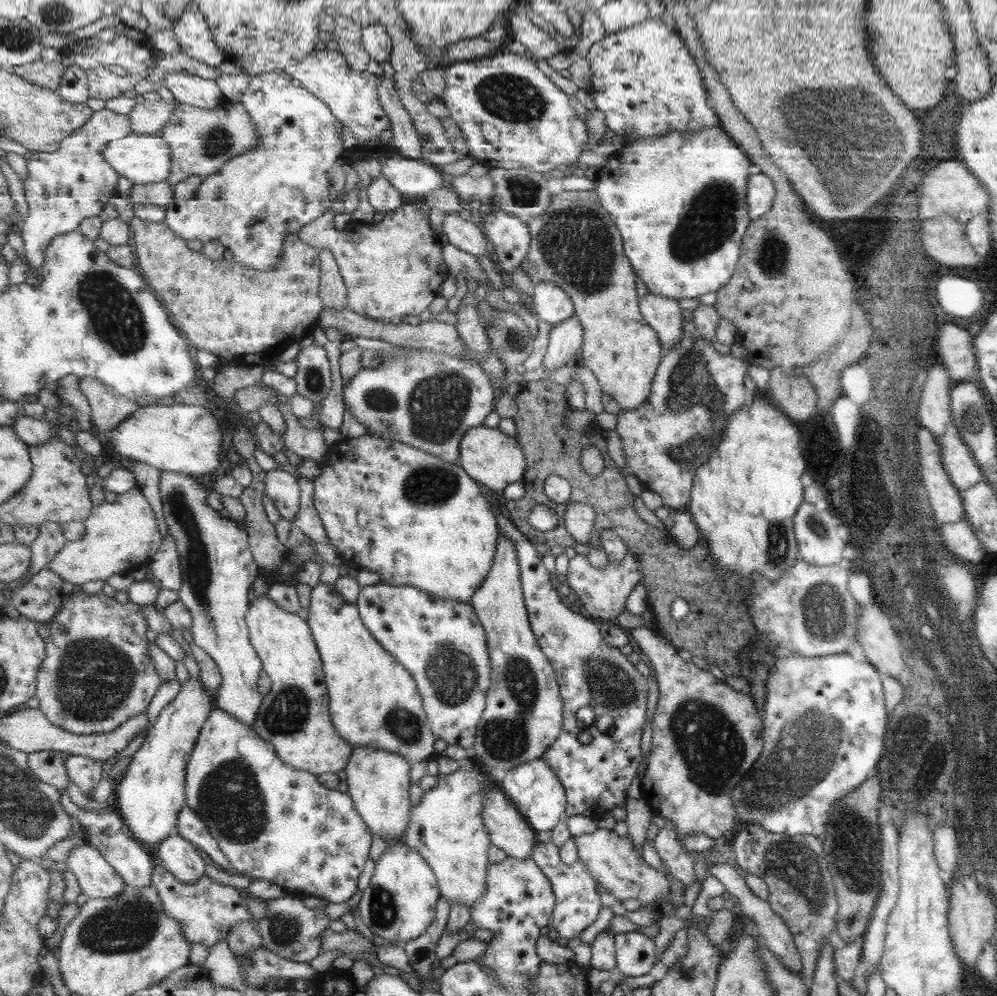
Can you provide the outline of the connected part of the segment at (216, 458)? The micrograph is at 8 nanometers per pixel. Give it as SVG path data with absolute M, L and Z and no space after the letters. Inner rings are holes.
M142 406L137 413L126 418L121 426L110 434L110 438L113 438L112 447L121 458L144 462L160 471L200 477L215 472L226 454L226 450L223 450L220 421L206 406Z

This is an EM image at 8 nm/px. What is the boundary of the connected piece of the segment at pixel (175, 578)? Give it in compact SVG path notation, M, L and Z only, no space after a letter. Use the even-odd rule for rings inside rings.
M168 532L162 540L161 549L148 564L154 577L161 583L161 588L174 590L177 593L183 586L182 565L175 538Z

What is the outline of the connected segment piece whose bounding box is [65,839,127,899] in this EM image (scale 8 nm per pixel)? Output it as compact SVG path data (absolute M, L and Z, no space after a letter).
M88 839L78 844L65 862L80 882L82 893L91 898L117 898L126 889L121 874Z

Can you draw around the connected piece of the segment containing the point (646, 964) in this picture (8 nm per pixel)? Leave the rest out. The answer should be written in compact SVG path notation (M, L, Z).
M639 931L619 933L616 937L618 969L629 977L645 976L657 964L653 938Z

